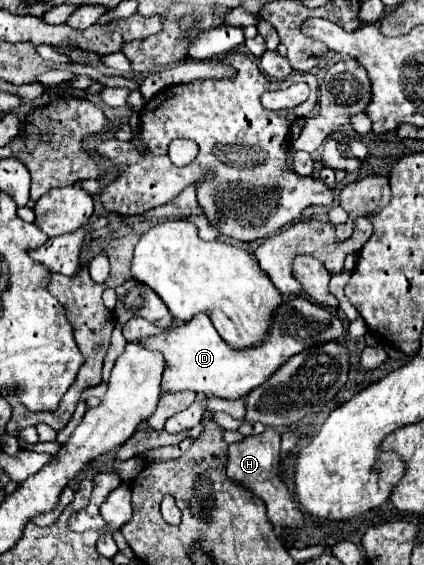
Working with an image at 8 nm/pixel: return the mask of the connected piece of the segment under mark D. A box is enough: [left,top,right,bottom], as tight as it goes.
[139,299,345,399]

